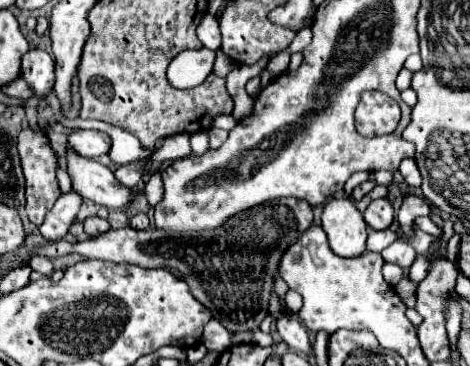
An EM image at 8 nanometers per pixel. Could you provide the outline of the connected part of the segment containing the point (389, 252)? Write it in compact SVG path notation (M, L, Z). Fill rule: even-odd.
M399 234L397 240L381 252L381 256L383 256L387 262L397 264L397 266L401 266L403 270L407 270L407 268L411 268L411 264L413 264L413 260L415 260L417 254L415 254L415 250L411 250L411 244Z

